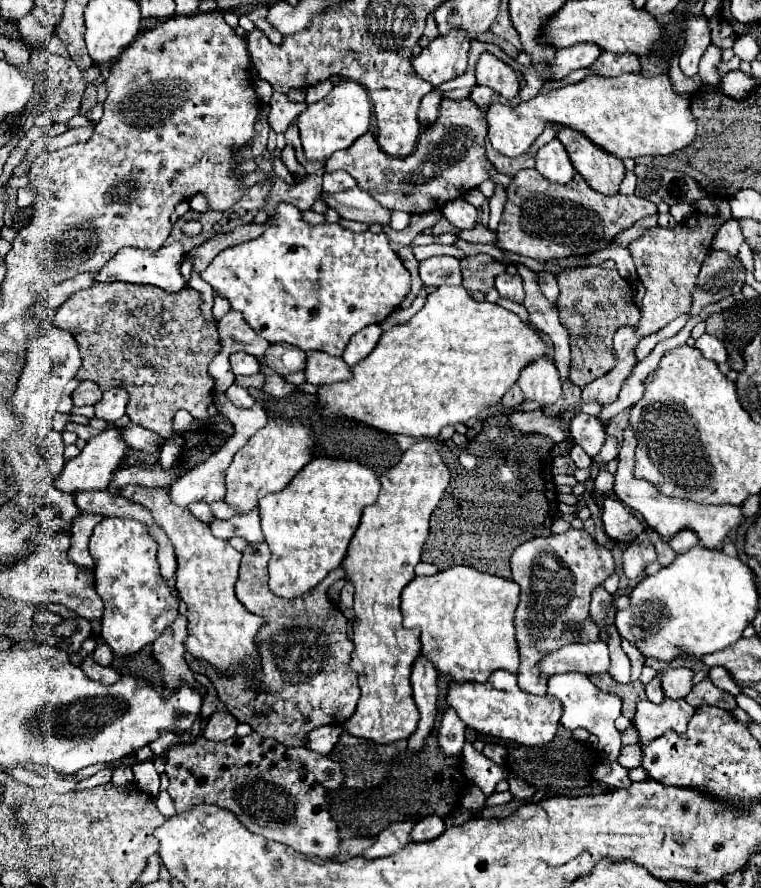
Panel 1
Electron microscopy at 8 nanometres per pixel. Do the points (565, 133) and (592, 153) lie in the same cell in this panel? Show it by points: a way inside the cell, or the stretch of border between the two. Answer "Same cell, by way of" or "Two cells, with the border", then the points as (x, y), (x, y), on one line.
Same cell, by way of (580, 140)

